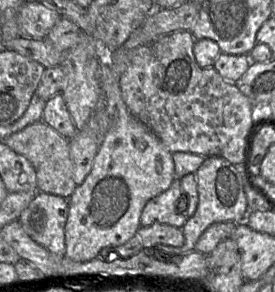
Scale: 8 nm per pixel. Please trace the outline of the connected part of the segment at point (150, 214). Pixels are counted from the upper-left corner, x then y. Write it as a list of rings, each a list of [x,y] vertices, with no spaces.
[[[176,177],[167,190],[146,203],[141,213],[141,226],[158,222],[182,229],[188,219],[177,209],[177,202],[182,193],[180,179]]]

